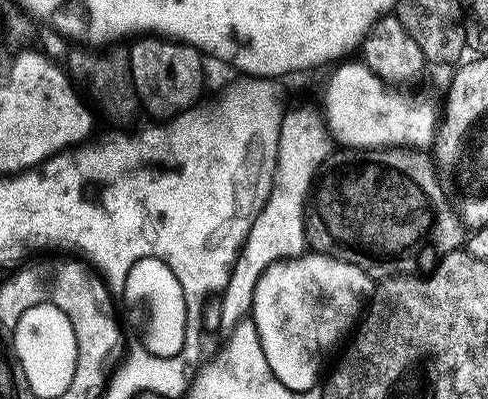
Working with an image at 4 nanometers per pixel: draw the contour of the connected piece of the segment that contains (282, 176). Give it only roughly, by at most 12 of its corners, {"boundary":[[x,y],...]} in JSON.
{"boundary":[[280,134],[275,172],[231,277],[223,324],[251,311],[264,270],[304,255],[309,193],[333,136]]}

